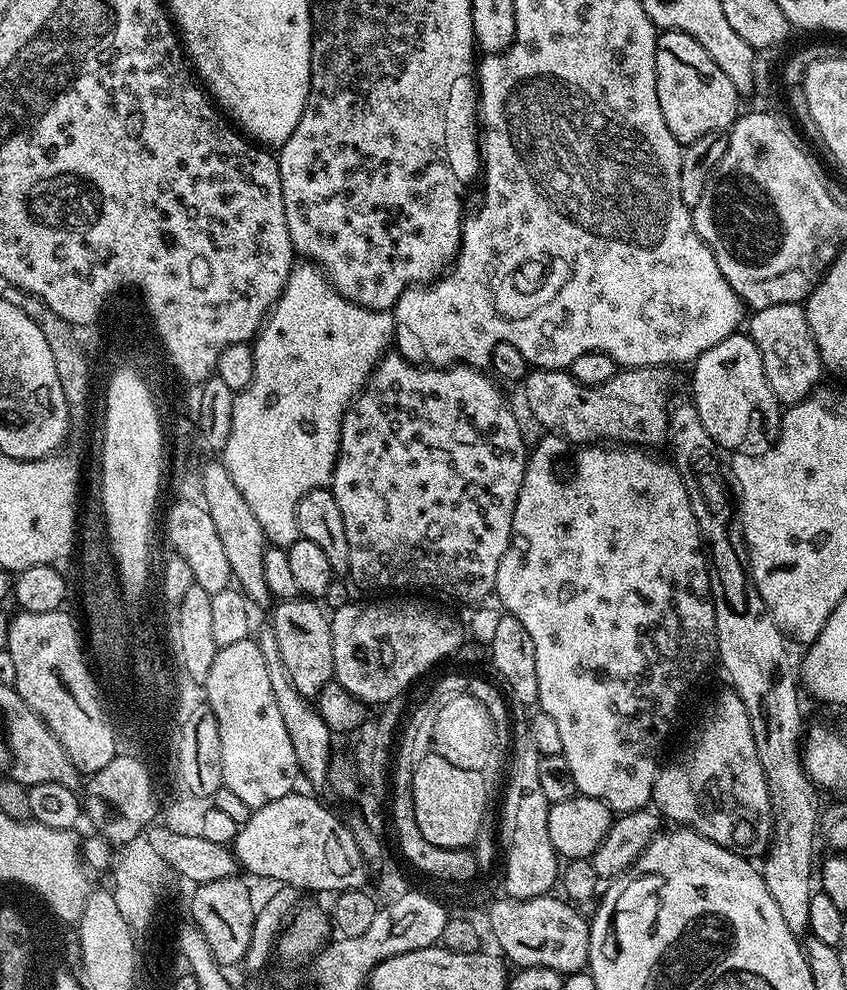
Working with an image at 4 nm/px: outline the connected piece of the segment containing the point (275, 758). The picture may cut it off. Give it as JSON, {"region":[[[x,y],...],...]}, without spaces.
{"region":[[[249,638],[242,642],[234,642],[225,648],[217,648],[214,662],[210,665],[210,672],[206,674],[206,682],[202,685],[204,692],[203,699],[206,701],[208,708],[214,710],[214,718],[218,718],[218,738],[222,738],[222,778],[224,779],[223,787],[234,790],[237,798],[242,798],[246,806],[253,810],[266,806],[266,802],[274,802],[274,798],[282,798],[290,795],[297,787],[296,759],[294,758],[294,746],[290,746],[290,734],[286,734],[286,725],[282,722],[282,713],[278,710],[278,702],[274,699],[274,690],[270,686],[270,673],[266,671],[266,658],[262,658],[262,650],[255,639]]]}

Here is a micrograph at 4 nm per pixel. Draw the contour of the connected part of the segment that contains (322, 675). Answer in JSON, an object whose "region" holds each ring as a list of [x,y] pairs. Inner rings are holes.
{"region":[[[312,598],[282,600],[275,606],[276,613],[270,627],[278,642],[278,654],[282,654],[282,666],[286,666],[290,682],[304,697],[316,698],[322,688],[334,680],[334,646],[329,613]]]}

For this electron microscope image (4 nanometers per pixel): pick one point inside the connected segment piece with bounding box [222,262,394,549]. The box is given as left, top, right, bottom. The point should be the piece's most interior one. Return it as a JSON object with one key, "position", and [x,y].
{"position":[316,351]}

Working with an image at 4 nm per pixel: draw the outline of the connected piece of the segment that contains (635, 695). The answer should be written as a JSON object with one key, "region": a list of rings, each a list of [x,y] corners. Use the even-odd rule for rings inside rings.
{"region":[[[544,434],[544,437],[536,444],[536,449],[533,447],[528,453],[528,467],[524,469],[524,481],[520,487],[518,494],[518,502],[514,510],[514,518],[512,519],[512,537],[508,543],[508,549],[504,557],[500,559],[498,566],[498,578],[494,589],[495,599],[500,599],[504,603],[503,611],[507,615],[518,618],[518,622],[522,622],[522,626],[526,626],[526,634],[530,634],[530,642],[534,642],[534,666],[538,669],[538,708],[539,711],[550,714],[550,718],[554,718],[554,722],[558,725],[558,734],[562,737],[562,755],[566,758],[566,763],[570,765],[570,771],[574,773],[574,786],[577,793],[590,798],[598,798],[608,808],[611,808],[613,813],[633,812],[639,808],[648,808],[652,791],[654,790],[654,782],[656,773],[662,767],[662,759],[660,755],[664,752],[664,743],[668,740],[668,735],[672,732],[672,719],[676,716],[676,711],[680,708],[680,703],[684,700],[684,695],[692,688],[692,683],[707,670],[711,664],[717,659],[716,651],[716,615],[714,614],[714,602],[712,601],[712,587],[710,586],[710,578],[708,577],[708,562],[706,553],[702,547],[700,539],[700,527],[694,518],[694,510],[690,506],[690,498],[688,491],[684,485],[684,479],[680,477],[680,470],[675,463],[664,460],[659,460],[656,456],[647,456],[645,449],[640,446],[601,446],[600,444],[573,444],[570,440],[565,440],[562,436],[555,434]]]}

